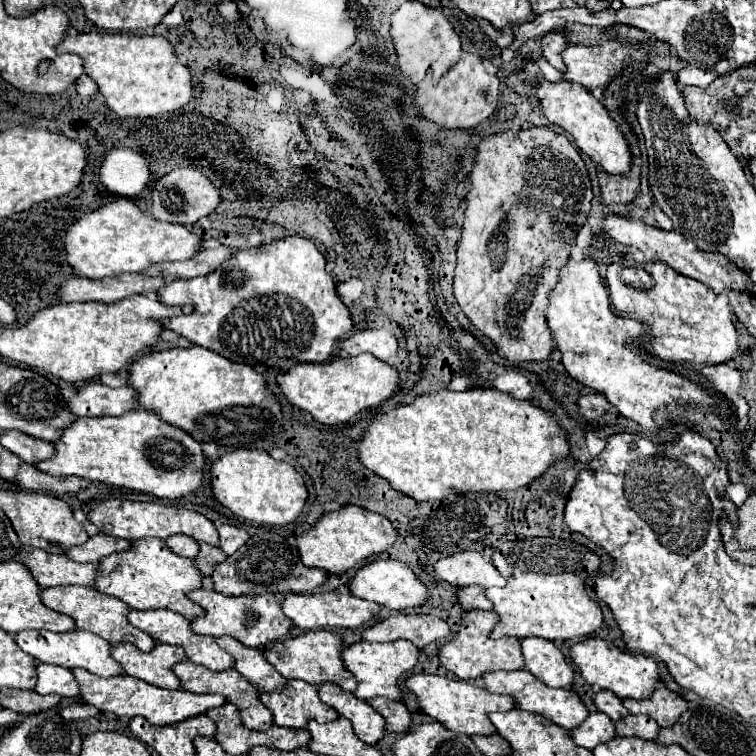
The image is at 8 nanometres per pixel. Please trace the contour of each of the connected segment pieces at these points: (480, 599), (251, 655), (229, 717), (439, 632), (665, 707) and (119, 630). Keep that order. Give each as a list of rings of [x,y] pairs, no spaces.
[[[470,585],[470,587],[458,589],[458,601],[460,601],[462,609],[466,609],[466,611],[472,611],[472,609],[492,611],[492,603],[484,597],[484,587],[480,587],[480,585]]]
[[[218,637],[216,641],[234,655],[236,671],[258,685],[260,691],[274,691],[284,687],[286,679],[280,677],[280,673],[276,673],[276,669],[268,661],[264,661],[264,653],[260,649],[240,645],[240,641],[236,641],[234,637]]]
[[[226,703],[216,709],[208,709],[206,715],[218,725],[218,731],[214,735],[216,741],[222,745],[224,751],[232,755],[246,755],[256,745],[274,747],[272,739],[276,741],[276,735],[270,737],[268,731],[244,729],[244,723],[240,721],[240,711],[232,703]]]
[[[416,613],[416,615],[392,615],[378,621],[376,625],[364,629],[362,637],[370,643],[388,643],[396,639],[408,639],[416,647],[424,649],[434,641],[444,641],[450,637],[450,625],[436,615]]]
[[[658,685],[654,695],[642,701],[636,699],[624,699],[624,707],[632,715],[648,715],[656,719],[660,727],[668,727],[680,719],[680,713],[688,709],[688,703],[674,691],[670,691],[664,685]]]
[[[48,587],[42,591],[42,603],[58,613],[72,617],[76,621],[76,629],[96,633],[110,643],[130,641],[142,651],[150,651],[158,643],[154,637],[148,637],[148,633],[136,629],[134,625],[128,625],[128,613],[130,613],[128,605],[124,605],[116,597],[100,595],[100,591],[96,591],[94,587]]]

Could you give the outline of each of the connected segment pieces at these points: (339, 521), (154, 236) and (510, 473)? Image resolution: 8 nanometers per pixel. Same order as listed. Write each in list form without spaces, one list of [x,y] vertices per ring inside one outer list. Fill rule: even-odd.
[[[342,507],[334,513],[324,513],[322,519],[304,535],[298,537],[302,563],[324,569],[326,573],[346,573],[358,569],[366,559],[388,551],[398,541],[398,531],[386,517],[362,507]]]
[[[118,199],[118,201],[110,203],[110,205],[104,205],[104,207],[96,209],[96,211],[92,211],[92,213],[86,213],[84,217],[80,217],[68,229],[66,239],[64,239],[64,247],[68,251],[68,263],[76,269],[76,273],[80,277],[104,279],[104,277],[112,277],[112,275],[120,275],[120,273],[142,273],[150,265],[164,263],[164,261],[190,259],[202,249],[202,237],[196,235],[186,225],[156,221],[154,217],[150,217],[144,211],[136,209],[136,205],[130,203],[130,199]]]
[[[474,387],[468,391],[440,389],[424,393],[412,403],[374,419],[356,447],[364,467],[374,471],[378,477],[384,477],[394,489],[414,497],[416,501],[434,501],[452,493],[468,491],[492,493],[520,489],[542,477],[550,465],[570,455],[568,431],[548,411],[532,401],[516,399],[494,387]]]

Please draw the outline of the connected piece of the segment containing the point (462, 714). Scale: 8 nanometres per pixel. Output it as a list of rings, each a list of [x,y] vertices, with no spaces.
[[[412,675],[412,677],[408,677],[406,687],[412,693],[416,693],[418,703],[424,713],[434,717],[448,729],[466,733],[466,735],[494,735],[496,727],[492,725],[492,721],[488,721],[488,713],[510,711],[516,707],[512,697],[488,693],[486,689],[480,689],[480,687],[472,685],[470,681],[462,681],[462,679],[448,679],[448,677],[440,677],[440,675]]]

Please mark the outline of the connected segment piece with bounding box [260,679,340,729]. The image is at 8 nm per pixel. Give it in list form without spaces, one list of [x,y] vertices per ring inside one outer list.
[[[298,679],[288,681],[282,691],[262,693],[260,701],[272,709],[274,723],[288,729],[306,727],[308,721],[328,723],[340,717],[332,707],[320,701],[314,685]]]

